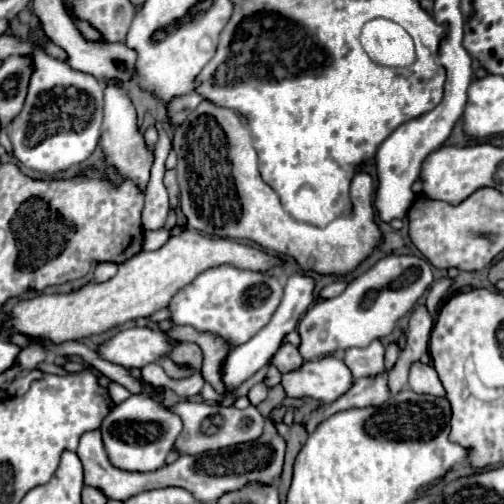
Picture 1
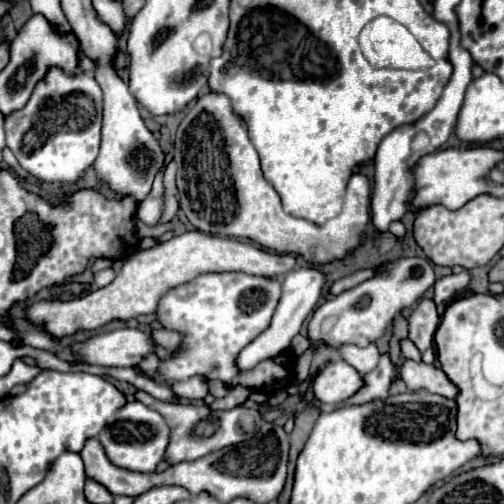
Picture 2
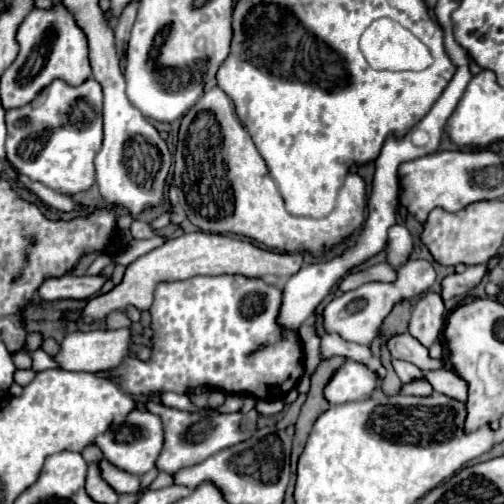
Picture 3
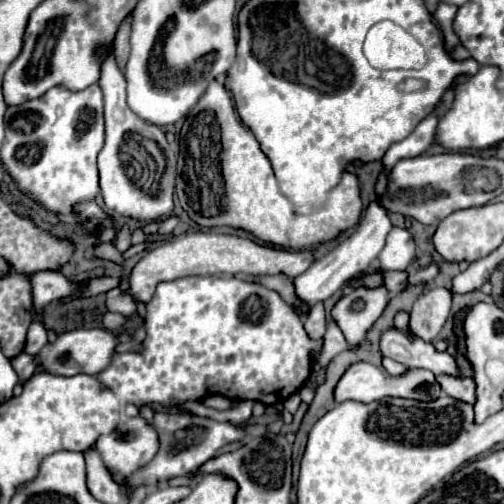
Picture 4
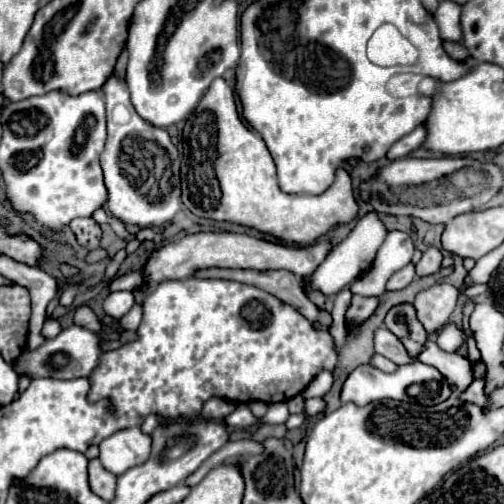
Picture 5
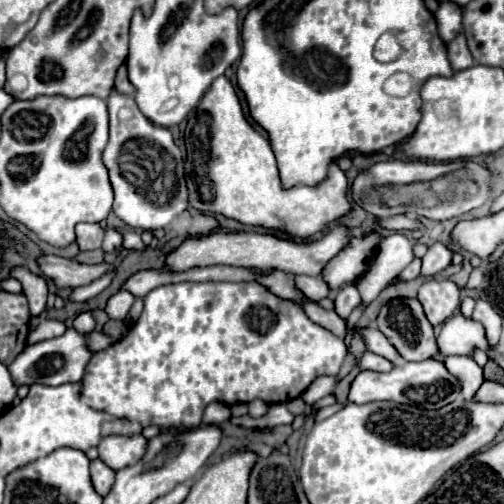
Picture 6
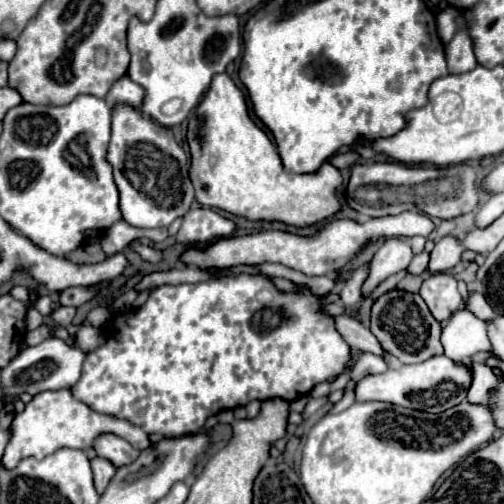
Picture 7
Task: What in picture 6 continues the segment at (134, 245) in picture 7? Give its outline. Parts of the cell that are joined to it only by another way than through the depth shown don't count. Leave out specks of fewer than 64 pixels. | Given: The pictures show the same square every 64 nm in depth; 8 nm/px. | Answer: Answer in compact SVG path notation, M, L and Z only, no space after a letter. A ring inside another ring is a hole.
M119 228L120 231L122 232L123 236L123 247L128 247L126 249L133 249L135 251L143 251L143 249L146 248L146 245L143 243L141 240L141 236L139 233L133 231L132 229L130 230L125 230L123 228Z

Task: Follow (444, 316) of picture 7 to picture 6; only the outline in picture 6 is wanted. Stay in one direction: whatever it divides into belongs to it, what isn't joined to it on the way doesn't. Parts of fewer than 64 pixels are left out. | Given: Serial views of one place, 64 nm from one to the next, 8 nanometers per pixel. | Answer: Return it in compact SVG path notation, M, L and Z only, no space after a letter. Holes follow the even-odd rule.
M426 280L420 286L418 300L424 304L424 312L434 326L444 324L460 306L460 288L448 280Z

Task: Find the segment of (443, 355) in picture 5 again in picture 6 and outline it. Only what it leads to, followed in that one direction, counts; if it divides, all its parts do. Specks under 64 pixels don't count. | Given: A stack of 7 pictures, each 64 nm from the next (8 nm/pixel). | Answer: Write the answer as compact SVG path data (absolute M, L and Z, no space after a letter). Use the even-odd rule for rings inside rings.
M438 354L434 358L444 360L444 364L448 364L448 370L454 376L460 376L462 396L464 396L464 400L472 400L484 382L482 366L478 366L472 356L442 356L442 354Z

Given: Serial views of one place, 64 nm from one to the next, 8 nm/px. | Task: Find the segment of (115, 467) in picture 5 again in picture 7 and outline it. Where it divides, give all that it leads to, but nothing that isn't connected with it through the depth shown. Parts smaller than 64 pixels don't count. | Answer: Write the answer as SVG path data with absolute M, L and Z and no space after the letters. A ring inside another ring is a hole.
M100 434L94 440L94 450L100 458L108 458L116 468L132 464L140 454L136 448L132 448L130 442L116 434Z

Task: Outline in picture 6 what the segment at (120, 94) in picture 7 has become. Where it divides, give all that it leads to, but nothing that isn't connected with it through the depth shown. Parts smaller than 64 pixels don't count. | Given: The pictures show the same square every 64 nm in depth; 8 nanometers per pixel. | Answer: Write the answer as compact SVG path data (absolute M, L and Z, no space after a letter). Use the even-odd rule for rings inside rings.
M122 66L122 68L118 70L114 88L116 88L116 92L120 92L120 94L126 94L126 96L134 96L134 86L132 86L132 84L130 84L130 80L128 80L128 74L126 74L126 66Z

